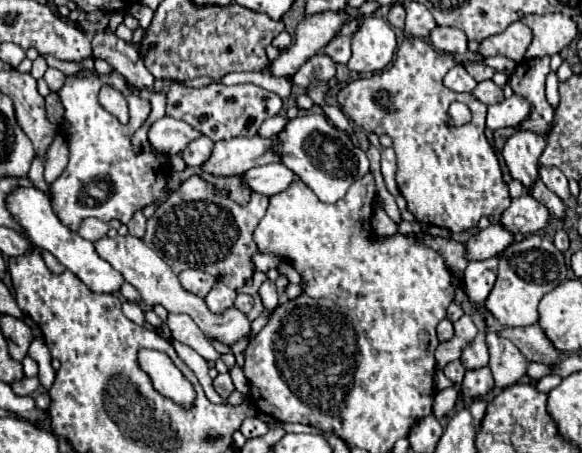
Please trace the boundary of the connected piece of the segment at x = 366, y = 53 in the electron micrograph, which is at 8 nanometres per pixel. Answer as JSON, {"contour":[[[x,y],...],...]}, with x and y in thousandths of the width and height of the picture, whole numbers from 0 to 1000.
{"contour":[[[625,40],[619,62],[605,75],[605,128],[598,150],[605,159],[632,163],[660,155],[680,110],[680,75],[656,40]]]}

